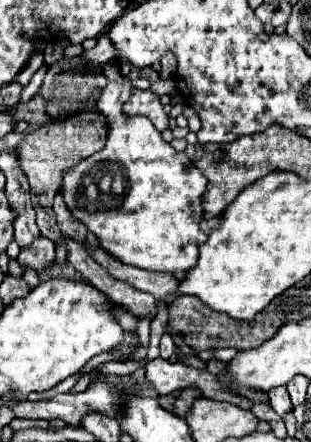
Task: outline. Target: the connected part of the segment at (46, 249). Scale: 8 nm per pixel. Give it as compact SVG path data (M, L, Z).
M38 236L30 246L20 248L18 262L22 268L34 268L36 272L42 272L54 262L54 250L56 250L56 244L52 240Z

